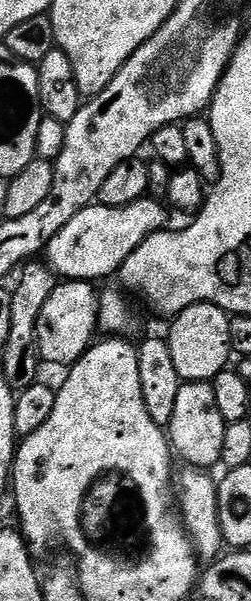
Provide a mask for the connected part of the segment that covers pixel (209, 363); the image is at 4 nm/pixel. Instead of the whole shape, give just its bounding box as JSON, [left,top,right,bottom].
[168,304,232,382]

